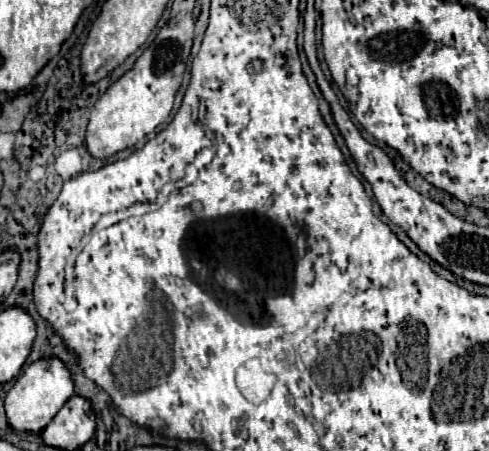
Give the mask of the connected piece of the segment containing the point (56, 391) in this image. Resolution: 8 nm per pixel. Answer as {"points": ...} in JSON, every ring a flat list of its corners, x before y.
{"points":[[39,359,31,363,25,373,15,381,5,397,7,421,11,421,13,429,27,433,41,433,47,423,57,415,57,411,65,405,65,401,73,395,71,373,59,359]]}

